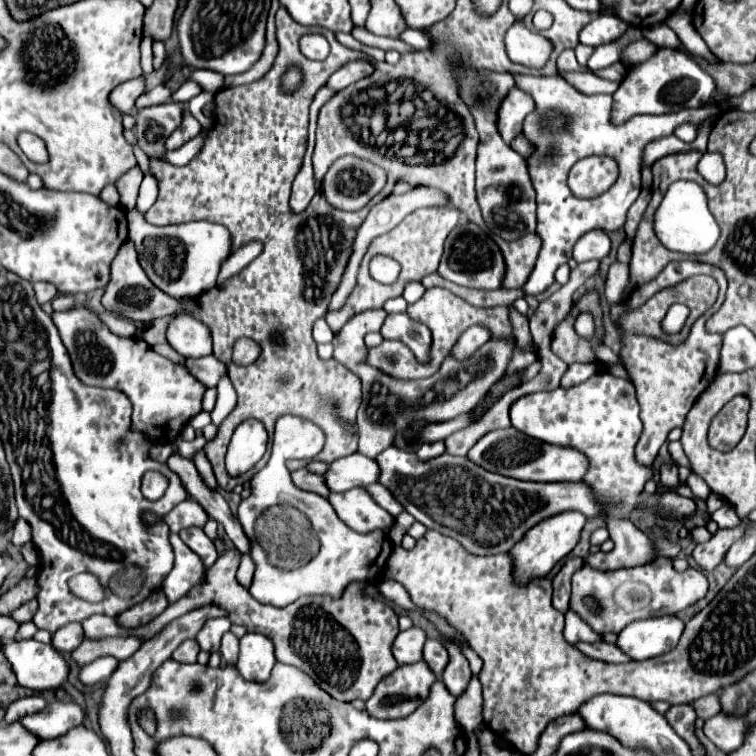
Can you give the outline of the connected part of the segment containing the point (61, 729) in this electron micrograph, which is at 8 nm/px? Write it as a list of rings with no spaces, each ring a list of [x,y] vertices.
[[[52,702],[44,710],[24,716],[20,722],[26,728],[32,728],[40,738],[58,738],[64,736],[68,730],[84,724],[86,712],[76,702]]]

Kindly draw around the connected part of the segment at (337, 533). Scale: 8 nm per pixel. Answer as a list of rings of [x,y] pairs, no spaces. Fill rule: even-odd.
[[[282,416],[276,422],[276,434],[272,440],[272,456],[268,464],[250,480],[250,488],[252,494],[240,502],[238,506],[238,520],[246,532],[246,536],[250,538],[252,544],[252,558],[256,562],[256,572],[254,572],[254,580],[252,586],[248,588],[250,594],[260,602],[260,604],[270,604],[270,606],[288,606],[294,600],[298,600],[300,596],[310,596],[310,594],[328,594],[332,598],[340,596],[340,592],[344,590],[346,584],[360,580],[360,582],[376,582],[382,576],[386,558],[392,550],[390,538],[384,532],[368,532],[368,534],[358,534],[352,532],[334,512],[334,508],[330,506],[330,502],[318,494],[300,490],[292,478],[286,466],[286,461],[290,459],[310,460],[314,458],[322,446],[324,446],[324,434],[322,430],[298,416]],[[260,478],[264,478],[264,482],[260,482]],[[260,488],[262,494],[256,494]],[[276,504],[290,504],[294,508],[298,508],[302,514],[308,516],[310,524],[312,524],[312,532],[316,532],[320,548],[314,556],[308,556],[308,560],[300,560],[298,564],[284,564],[280,562],[274,564],[268,556],[268,552],[256,544],[256,534],[254,534],[254,524],[260,518],[260,514]]]

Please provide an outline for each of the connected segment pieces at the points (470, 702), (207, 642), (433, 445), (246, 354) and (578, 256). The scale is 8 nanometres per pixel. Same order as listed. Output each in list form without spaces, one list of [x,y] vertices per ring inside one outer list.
[[[472,678],[472,684],[468,684],[468,692],[456,700],[456,722],[466,730],[474,732],[476,728],[482,726],[482,688],[478,678]]]
[[[212,618],[212,620],[206,620],[202,630],[198,632],[196,636],[196,642],[200,644],[202,650],[206,652],[218,652],[220,650],[220,640],[224,636],[224,632],[230,630],[230,620],[226,618]]]
[[[424,442],[424,444],[420,444],[418,450],[416,450],[416,454],[418,454],[418,458],[420,458],[422,462],[428,462],[428,460],[432,460],[432,458],[438,458],[438,456],[442,456],[444,452],[446,452],[444,442]]]
[[[242,338],[234,344],[234,364],[236,366],[248,366],[248,364],[258,360],[260,353],[261,347],[254,340]]]
[[[592,230],[588,234],[584,234],[576,246],[574,246],[574,254],[572,258],[582,264],[582,262],[588,262],[588,260],[602,260],[606,254],[610,252],[610,238],[606,232],[602,230]]]

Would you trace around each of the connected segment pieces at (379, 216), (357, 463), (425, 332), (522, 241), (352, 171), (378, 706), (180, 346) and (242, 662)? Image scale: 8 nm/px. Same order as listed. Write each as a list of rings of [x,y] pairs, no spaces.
[[[416,188],[416,190],[412,190],[412,192],[408,192],[408,194],[402,194],[402,196],[390,194],[388,198],[384,198],[382,202],[378,202],[378,204],[370,210],[370,214],[366,216],[366,220],[362,222],[362,226],[358,228],[358,234],[356,234],[356,240],[354,240],[354,246],[352,246],[350,262],[348,262],[348,266],[346,266],[346,272],[344,272],[344,276],[342,276],[342,282],[340,282],[338,290],[336,290],[334,296],[332,296],[330,310],[340,308],[340,304],[344,304],[348,292],[352,292],[352,288],[354,288],[354,284],[356,284],[356,272],[358,272],[360,260],[362,260],[362,256],[364,256],[368,244],[370,244],[376,236],[380,236],[380,234],[392,230],[398,222],[404,220],[404,216],[408,216],[410,212],[414,212],[414,210],[418,210],[418,208],[424,208],[424,206],[448,206],[448,204],[450,204],[450,200],[446,198],[446,194],[440,192],[440,190],[432,190],[432,188]]]
[[[354,452],[350,456],[334,460],[324,478],[332,492],[346,492],[356,486],[376,484],[380,478],[380,468],[376,460]]]
[[[406,312],[400,314],[388,314],[380,334],[388,340],[400,340],[404,342],[420,362],[428,360],[428,348],[430,348],[430,330],[422,324],[412,320]]]
[[[526,234],[518,240],[502,240],[500,236],[494,236],[496,244],[500,246],[500,250],[504,252],[504,260],[508,260],[508,274],[504,280],[506,288],[520,288],[528,274],[532,272],[542,240],[538,234]]]
[[[344,156],[328,168],[322,194],[330,206],[356,212],[370,202],[370,184],[386,184],[384,170],[368,160]]]
[[[424,660],[408,666],[398,666],[376,686],[376,692],[366,702],[366,712],[374,718],[408,716],[418,708],[422,700],[428,698],[436,680],[436,674]]]
[[[178,316],[170,322],[166,332],[168,344],[184,358],[202,358],[212,354],[212,338],[208,327],[196,318]]]
[[[244,634],[240,638],[240,658],[238,658],[238,672],[246,680],[264,682],[270,676],[270,670],[276,662],[274,644],[264,634]]]

